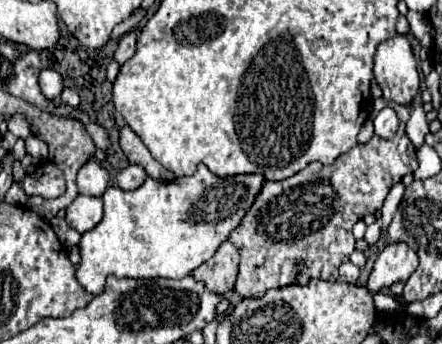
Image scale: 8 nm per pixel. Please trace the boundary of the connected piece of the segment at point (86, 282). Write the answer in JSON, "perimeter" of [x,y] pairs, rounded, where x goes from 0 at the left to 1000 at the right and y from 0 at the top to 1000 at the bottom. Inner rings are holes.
{"perimeter":[[[462,477],[448,483],[439,512],[398,517],[394,529],[357,529],[330,517],[330,529],[299,552],[271,552],[249,541],[235,570],[235,628],[231,640],[181,692],[181,767],[172,773],[172,814],[204,855],[226,855],[240,826],[240,802],[258,797],[262,808],[416,808],[439,779],[462,767],[484,744],[493,715],[516,698],[520,674],[543,651],[557,610],[570,599],[579,564],[588,558],[597,517],[588,506],[548,506],[520,517],[484,512]]]}

